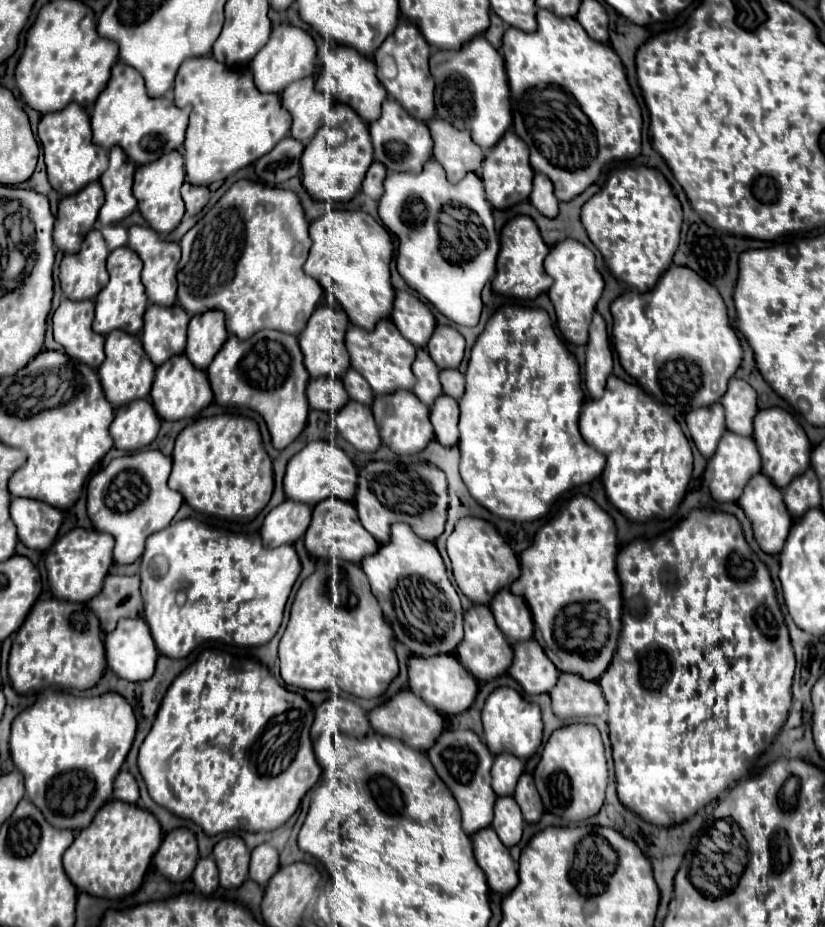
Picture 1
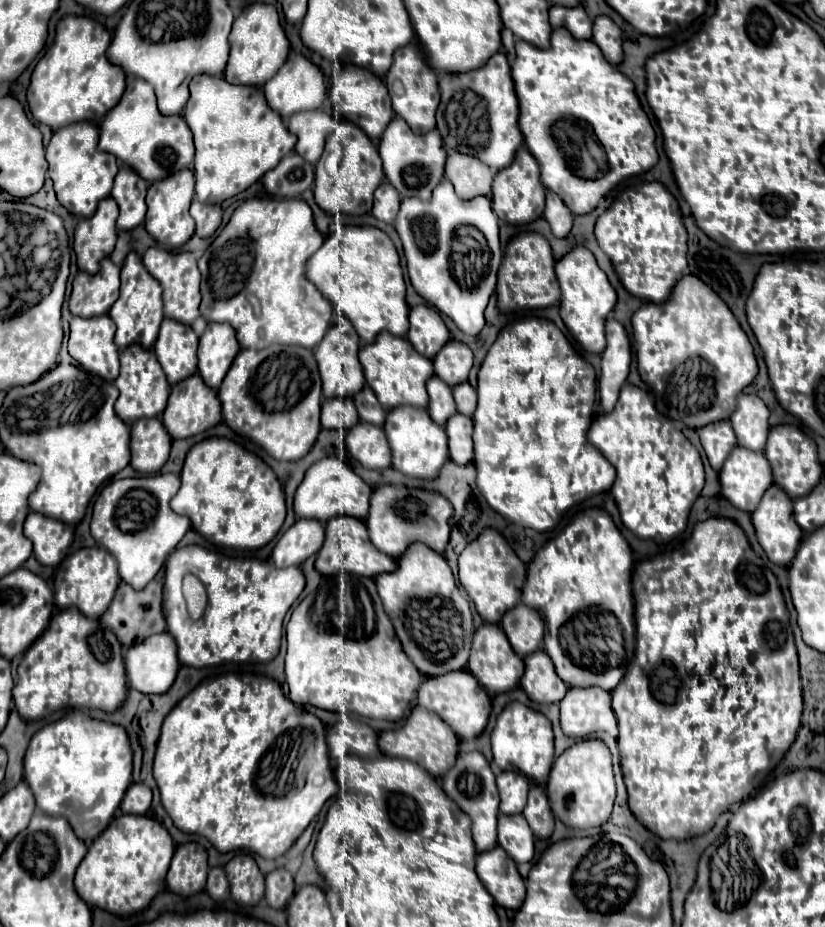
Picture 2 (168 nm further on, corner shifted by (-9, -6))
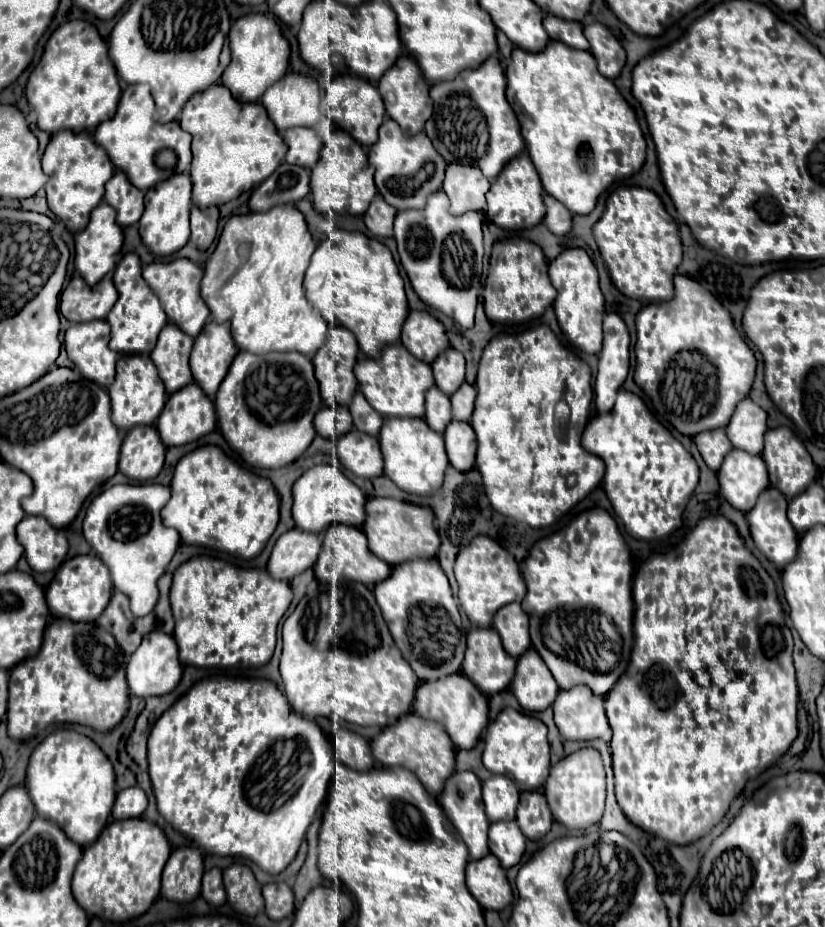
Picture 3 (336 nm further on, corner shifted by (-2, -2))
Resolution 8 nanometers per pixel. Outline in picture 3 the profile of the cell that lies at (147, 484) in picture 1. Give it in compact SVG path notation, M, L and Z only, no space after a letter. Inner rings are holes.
M160 483L112 485L96 495L86 507L82 523L84 537L110 569L114 589L130 597L130 609L136 617L148 615L154 609L158 601L156 583L180 543L180 533L172 527L164 527L160 519L160 511L168 499L170 487Z

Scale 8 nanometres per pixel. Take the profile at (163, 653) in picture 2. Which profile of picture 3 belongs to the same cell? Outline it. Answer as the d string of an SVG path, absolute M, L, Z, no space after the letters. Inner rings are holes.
M150 631L148 635L144 635L140 647L130 655L126 665L126 679L130 693L138 697L166 695L178 685L180 677L182 677L182 663L178 659L178 647L174 637L162 631Z

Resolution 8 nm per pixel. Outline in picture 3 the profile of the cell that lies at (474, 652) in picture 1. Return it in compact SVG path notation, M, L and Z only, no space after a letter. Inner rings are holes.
M474 627L466 635L466 641L464 675L488 695L508 689L516 671L516 659L504 651L498 631L494 627Z

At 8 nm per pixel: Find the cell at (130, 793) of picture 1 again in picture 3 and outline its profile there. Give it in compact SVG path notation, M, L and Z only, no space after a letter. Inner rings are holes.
M128 787L122 789L116 797L112 817L114 819L130 819L130 817L140 817L146 809L146 793L140 787Z

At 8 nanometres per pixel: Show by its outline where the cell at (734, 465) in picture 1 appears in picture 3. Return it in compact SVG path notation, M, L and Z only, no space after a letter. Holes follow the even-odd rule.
M732 449L718 471L720 495L736 509L750 511L758 495L768 487L768 469L760 455Z

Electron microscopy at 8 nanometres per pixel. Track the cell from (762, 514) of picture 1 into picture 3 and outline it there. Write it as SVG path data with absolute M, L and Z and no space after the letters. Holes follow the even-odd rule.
M768 487L762 491L762 495L758 497L756 505L752 507L752 511L746 513L746 519L750 523L750 535L756 543L756 547L760 549L760 553L766 555L768 561L772 561L778 569L786 567L794 557L796 557L796 547L798 547L798 535L792 527L792 523L788 523L786 517L786 497L780 495L780 491L776 491L774 487Z

